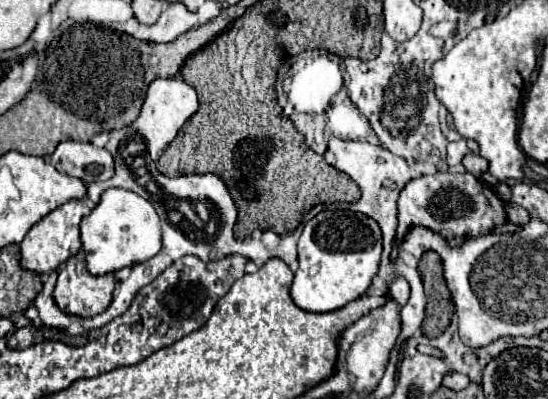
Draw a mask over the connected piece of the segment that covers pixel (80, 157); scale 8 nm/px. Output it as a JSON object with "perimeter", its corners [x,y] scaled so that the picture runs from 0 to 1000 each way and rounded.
{"perimeter":[[[109,356],[102,381],[91,391],[91,411],[106,431],[146,446],[157,461],[208,441],[204,386],[193,371],[175,371],[164,356]]]}

